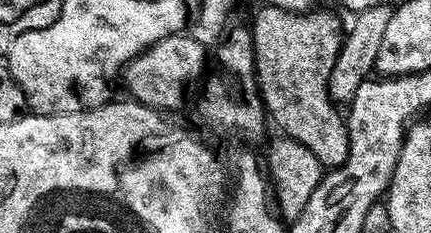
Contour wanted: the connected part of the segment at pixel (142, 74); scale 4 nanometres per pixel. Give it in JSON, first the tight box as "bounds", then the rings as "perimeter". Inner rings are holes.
{"bounds":[123,33,207,109],"perimeter":[[[192,33],[168,35],[131,60],[123,72],[123,83],[125,79],[128,94],[143,105],[158,109],[177,107],[185,99],[185,90],[206,74],[205,55],[207,48],[195,41]]]}

